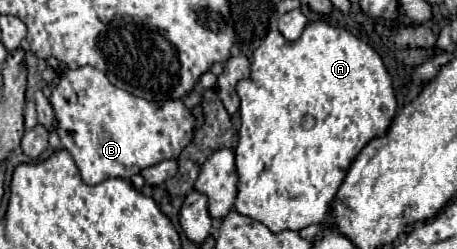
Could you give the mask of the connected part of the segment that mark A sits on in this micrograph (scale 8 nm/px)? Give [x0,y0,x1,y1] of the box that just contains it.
[236,22,396,232]

